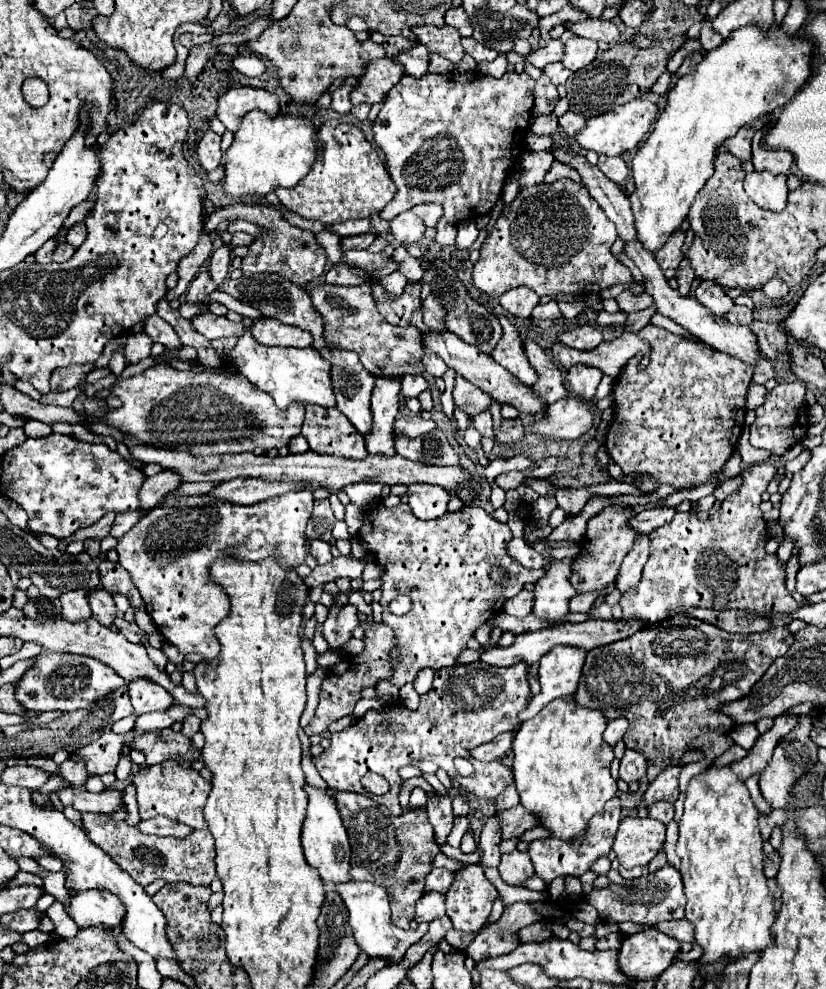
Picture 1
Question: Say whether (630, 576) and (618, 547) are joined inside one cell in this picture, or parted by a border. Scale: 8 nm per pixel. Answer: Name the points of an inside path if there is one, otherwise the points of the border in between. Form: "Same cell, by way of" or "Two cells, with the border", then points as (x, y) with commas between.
Two cells, with the border (615, 583), (624, 558), (641, 535)

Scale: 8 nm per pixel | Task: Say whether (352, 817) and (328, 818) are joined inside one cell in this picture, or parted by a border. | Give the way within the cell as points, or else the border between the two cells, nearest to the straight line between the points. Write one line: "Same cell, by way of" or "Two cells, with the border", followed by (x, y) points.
Two cells, with the border (333, 792), (333, 799), (336, 801), (338, 812), (342, 817), (344, 828), (346, 828), (349, 836), (349, 843), (351, 846), (351, 881)

